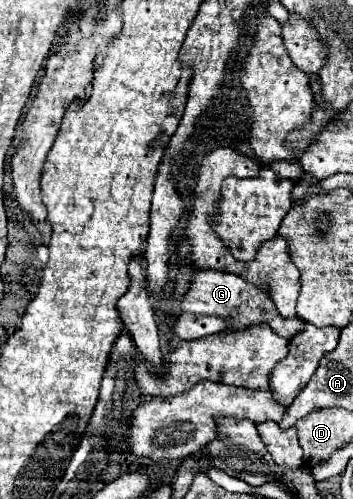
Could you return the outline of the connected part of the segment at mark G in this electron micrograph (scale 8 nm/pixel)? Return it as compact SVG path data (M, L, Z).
M214 269L200 271L194 277L190 291L182 299L182 311L196 313L196 315L222 315L222 317L230 319L228 329L244 329L248 325L268 323L284 339L292 339L306 325L306 321L300 317L282 319L282 315L278 315L274 301L270 299L270 295L264 287L254 287L254 283L246 283L246 279L242 279L240 275L214 271Z

